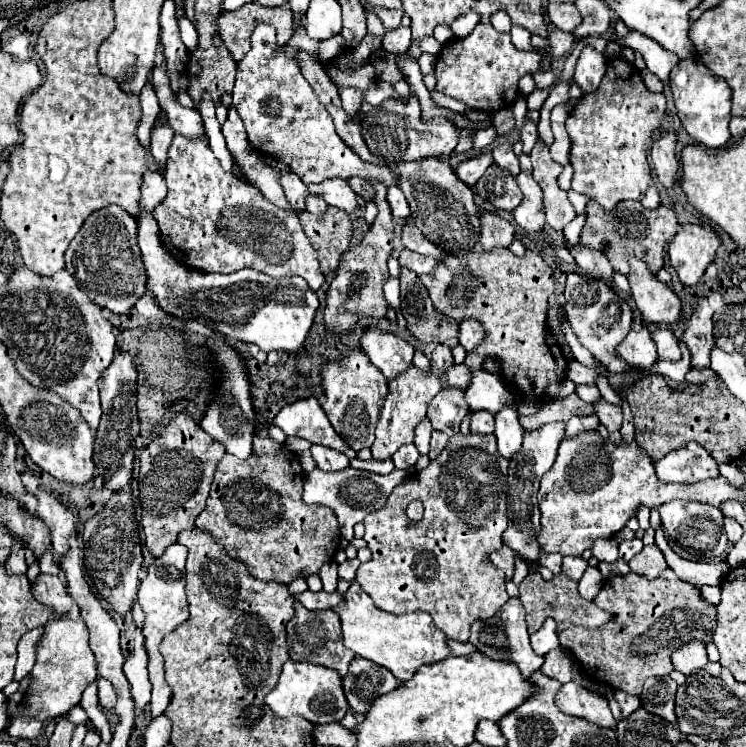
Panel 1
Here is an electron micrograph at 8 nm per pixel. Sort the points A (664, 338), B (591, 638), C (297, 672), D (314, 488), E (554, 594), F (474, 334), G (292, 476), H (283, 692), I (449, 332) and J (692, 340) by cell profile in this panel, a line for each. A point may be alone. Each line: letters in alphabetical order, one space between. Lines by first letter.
A
B
C H
D
E
F
G
I
J

